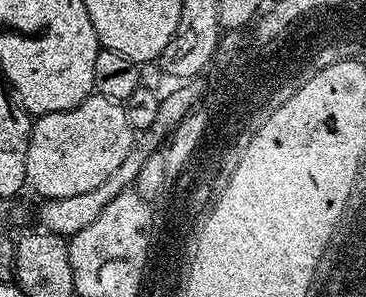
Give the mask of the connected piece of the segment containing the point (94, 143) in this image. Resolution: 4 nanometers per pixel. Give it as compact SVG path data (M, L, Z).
M98 95L87 97L69 111L36 116L27 152L27 185L35 188L43 199L58 199L93 191L93 187L101 187L101 183L105 183L105 179L109 179L109 175L113 175L113 171L117 171L117 167L125 163L125 155L129 155L136 140L136 130L131 128L129 119L125 119L122 104Z

